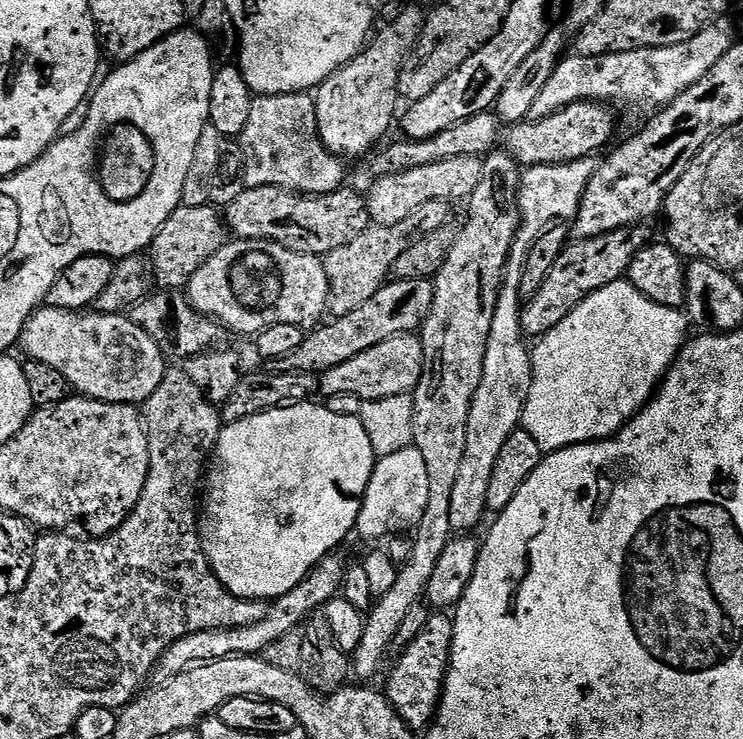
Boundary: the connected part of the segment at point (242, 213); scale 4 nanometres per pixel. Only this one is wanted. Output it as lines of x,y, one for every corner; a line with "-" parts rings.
264,182
264,185
261,188
248,188
239,193
231,201
232,204
232,224
230,220
230,228
236,231
235,235
239,237
241,240
272,240
276,244
281,244
284,248
290,249
292,252
302,252
309,256
315,256
317,258
327,257
329,252
333,252
334,250
338,250
342,246
346,246
350,243
351,240
356,240
360,237
361,232
369,231
370,228
370,215
369,215
369,206
362,199
361,193
360,196
356,192
347,192
347,190
341,190
339,192
331,192
330,194
326,194
325,196
310,196
305,194
300,190
289,190
286,188
281,188
279,186
273,186
271,183

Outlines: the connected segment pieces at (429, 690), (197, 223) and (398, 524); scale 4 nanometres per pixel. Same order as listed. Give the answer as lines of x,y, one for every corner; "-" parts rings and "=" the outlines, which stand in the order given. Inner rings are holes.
432,614
417,640
407,643
400,661
388,676
386,695
399,716
435,717
440,710
440,697
444,694
444,678
448,674
448,661
452,659
454,620
448,614
-
418,654
418,656
416,656
=
181,206
175,216
165,222
151,245
150,253
152,252
151,259
154,261
155,271
156,268
160,271
161,278
170,287
183,289
193,274
203,264
209,263
216,251
225,243
224,228
226,232
225,221
224,224
220,221
219,214
212,209
212,206
201,208
=
411,447
377,459
370,486
366,486
366,494
360,501
360,513
355,527
357,533
361,532
368,540
380,540
383,536
406,531
415,520
423,518
424,511
429,511
430,500
426,495
426,484
422,479
421,469
412,468
415,464
418,464
418,460

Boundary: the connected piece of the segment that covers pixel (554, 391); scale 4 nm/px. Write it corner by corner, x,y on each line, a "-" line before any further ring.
624,278
615,280
613,284
608,284
604,288
599,288
597,292
591,292
577,308
571,309
563,320
559,320
553,328
547,329
539,337
541,340
537,342
536,348
534,344
531,349
532,381
529,384
524,410
520,413
520,424
523,431
528,432
529,436
538,442
538,446
544,454
557,452
575,444
585,444
591,440
605,440
607,436
616,435
652,399
660,381
664,378
665,372
686,343
686,337
689,335
688,324
690,325
689,317
683,311
667,308
650,298
646,298
631,282

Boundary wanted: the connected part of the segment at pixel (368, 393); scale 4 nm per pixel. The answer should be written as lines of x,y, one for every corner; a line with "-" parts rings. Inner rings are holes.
405,334
386,338
362,354
354,354
350,362
334,366
319,377
318,388
325,397
334,394
354,394
361,402
384,400
388,396
403,397
403,392
411,393
424,375
424,342
419,335

